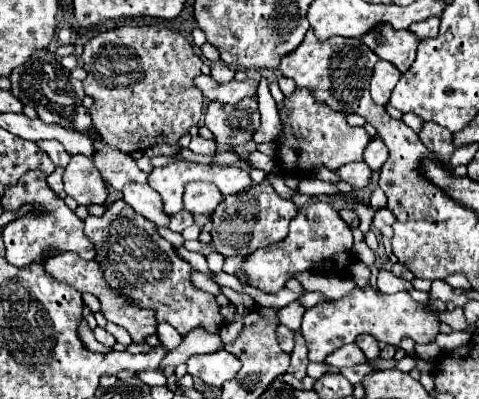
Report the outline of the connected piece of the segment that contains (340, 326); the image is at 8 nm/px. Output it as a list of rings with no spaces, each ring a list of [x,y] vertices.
[[[371,285],[353,287],[343,299],[335,299],[329,303],[317,303],[307,309],[303,315],[300,331],[305,337],[308,359],[313,363],[323,363],[323,359],[333,353],[337,347],[345,343],[353,343],[357,335],[373,335],[377,341],[385,341],[389,345],[399,345],[401,339],[413,339],[417,345],[433,343],[439,333],[439,317],[425,305],[411,299],[409,293],[385,295],[373,289]]]

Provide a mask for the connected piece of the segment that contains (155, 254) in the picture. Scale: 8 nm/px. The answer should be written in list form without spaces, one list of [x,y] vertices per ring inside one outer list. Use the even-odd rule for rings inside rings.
[[[113,201],[101,217],[87,217],[85,235],[95,243],[95,261],[103,267],[107,285],[111,291],[123,295],[127,303],[155,311],[159,323],[171,323],[181,335],[187,335],[197,327],[219,333],[225,317],[221,315],[215,297],[193,285],[191,263],[181,259],[177,249],[157,233],[155,225],[145,217],[139,217],[125,201]]]

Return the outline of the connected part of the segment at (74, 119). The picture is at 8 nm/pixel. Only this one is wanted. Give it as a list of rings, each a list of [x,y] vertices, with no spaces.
[[[35,51],[27,59],[27,63],[13,69],[9,79],[11,79],[11,93],[23,105],[31,105],[39,113],[39,119],[43,119],[45,123],[53,121],[53,123],[59,123],[63,127],[77,129],[77,131],[93,129],[89,111],[81,105],[81,101],[85,97],[81,81],[73,79],[71,73],[67,69],[63,69],[61,63],[49,51]]]

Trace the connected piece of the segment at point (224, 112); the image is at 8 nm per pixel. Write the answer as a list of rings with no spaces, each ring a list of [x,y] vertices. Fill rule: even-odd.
[[[241,99],[237,105],[223,105],[223,103],[209,103],[205,113],[205,127],[215,135],[219,147],[237,147],[245,145],[253,139],[253,133],[261,125],[261,115],[257,109],[257,99]]]

